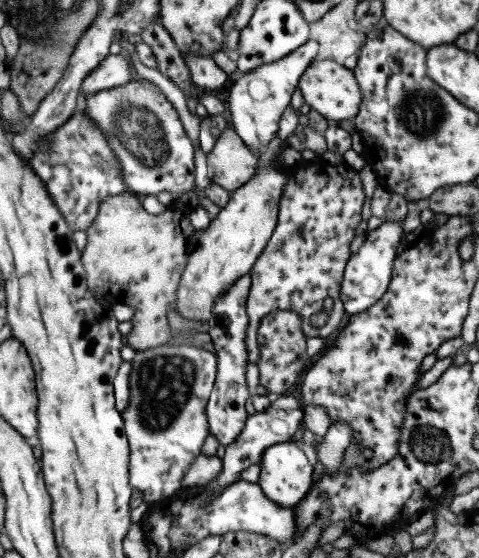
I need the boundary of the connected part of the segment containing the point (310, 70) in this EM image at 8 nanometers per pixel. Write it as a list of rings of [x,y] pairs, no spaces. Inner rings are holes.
[[[330,59],[312,61],[300,77],[298,88],[301,90],[304,101],[316,112],[323,115],[331,124],[353,119],[357,115],[362,102],[362,93],[353,70]]]

